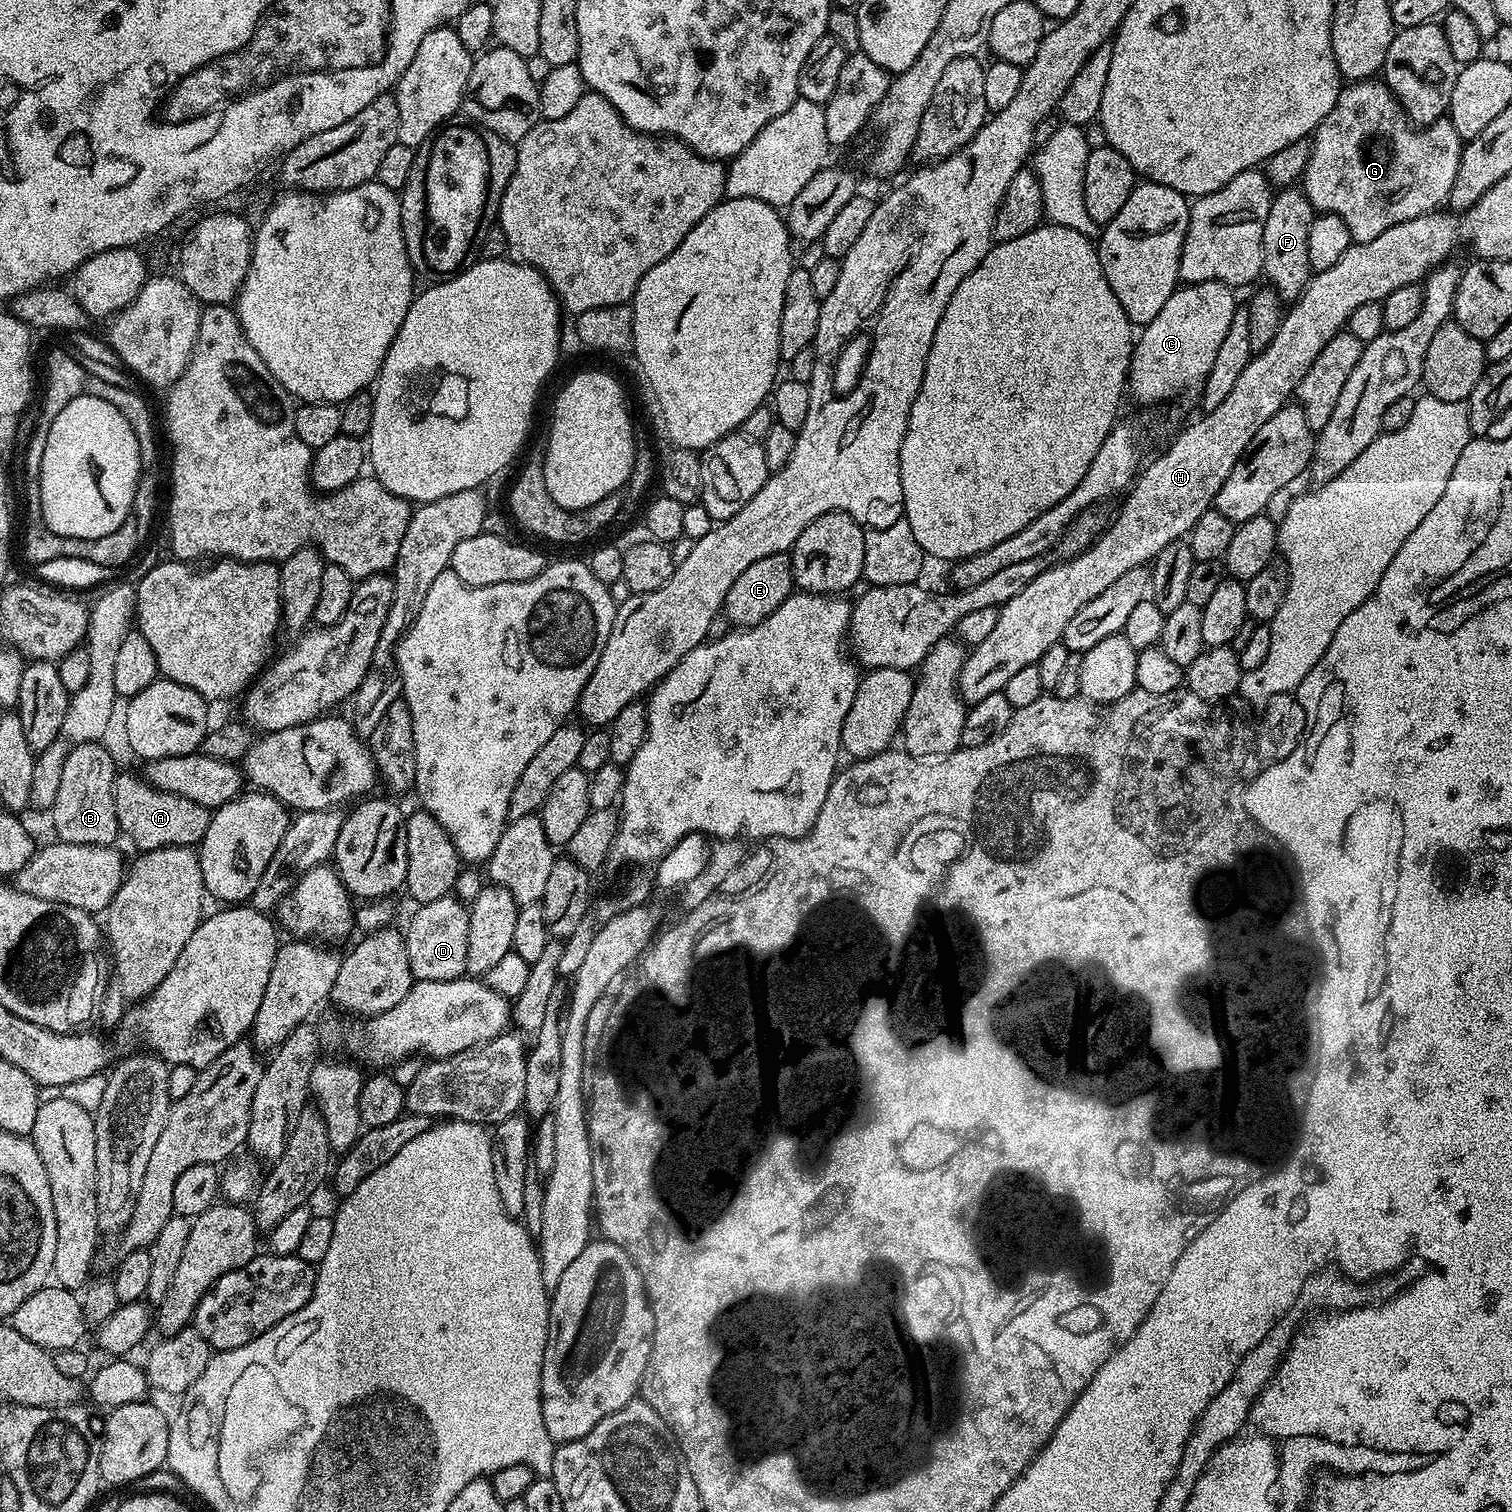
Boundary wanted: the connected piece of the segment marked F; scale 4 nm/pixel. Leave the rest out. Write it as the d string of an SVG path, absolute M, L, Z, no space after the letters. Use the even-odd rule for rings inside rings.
M1300 186L1279 189L1270 202L1266 226L1262 226L1262 276L1276 289L1281 301L1295 302L1304 293L1304 287L1314 275L1310 266L1309 239L1310 226L1317 215Z

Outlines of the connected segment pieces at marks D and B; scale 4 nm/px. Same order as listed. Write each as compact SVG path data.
M449 894L434 898L434 902L419 905L416 913L408 920L408 928L403 929L406 955L410 957L413 981L429 980L446 982L461 979L468 972L466 962L466 934L468 933L468 908Z
M76 744L68 752L60 777L56 780L56 797L52 800L52 828L66 844L112 846L121 835L114 810L114 782L118 767L100 744Z

